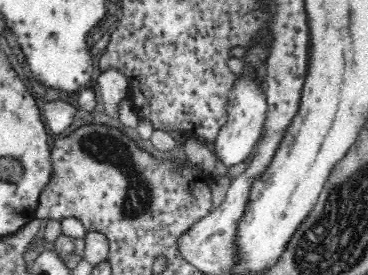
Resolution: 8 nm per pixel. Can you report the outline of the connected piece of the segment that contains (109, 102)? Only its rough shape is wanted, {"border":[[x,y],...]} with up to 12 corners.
{"border":[[115,70],[101,73],[104,112],[120,119],[120,107],[129,98],[127,78]]}

